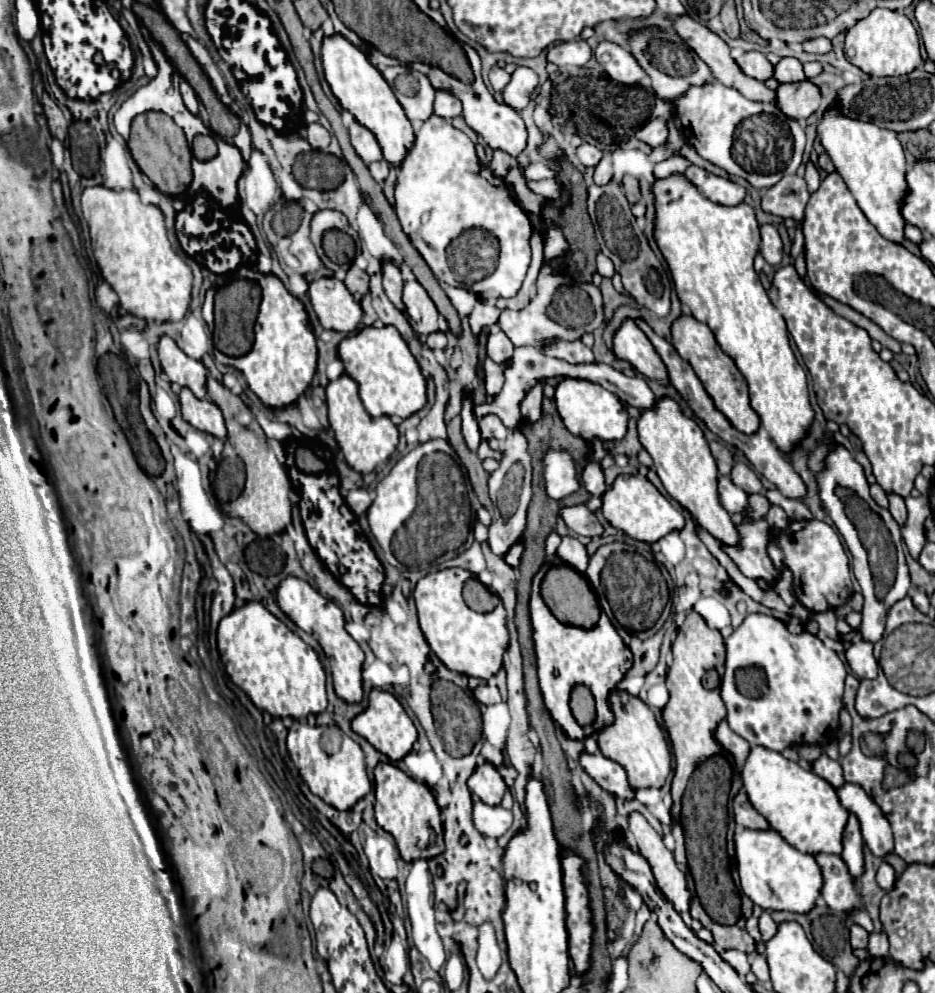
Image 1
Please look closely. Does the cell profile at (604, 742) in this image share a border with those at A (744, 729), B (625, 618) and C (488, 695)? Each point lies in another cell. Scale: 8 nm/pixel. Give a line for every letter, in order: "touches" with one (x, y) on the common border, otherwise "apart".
A: apart
B: apart
C: apart

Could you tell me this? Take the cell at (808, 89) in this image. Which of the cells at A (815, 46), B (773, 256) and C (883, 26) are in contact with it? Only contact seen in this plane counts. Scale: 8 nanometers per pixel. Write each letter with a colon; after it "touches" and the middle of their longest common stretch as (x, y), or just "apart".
A: apart
B: apart
C: apart

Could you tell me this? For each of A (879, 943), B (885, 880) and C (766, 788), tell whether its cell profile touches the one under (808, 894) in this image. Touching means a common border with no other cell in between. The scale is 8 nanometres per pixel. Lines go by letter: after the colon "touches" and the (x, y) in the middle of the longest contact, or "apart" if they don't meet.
A: apart
B: apart
C: touches (789, 843)

